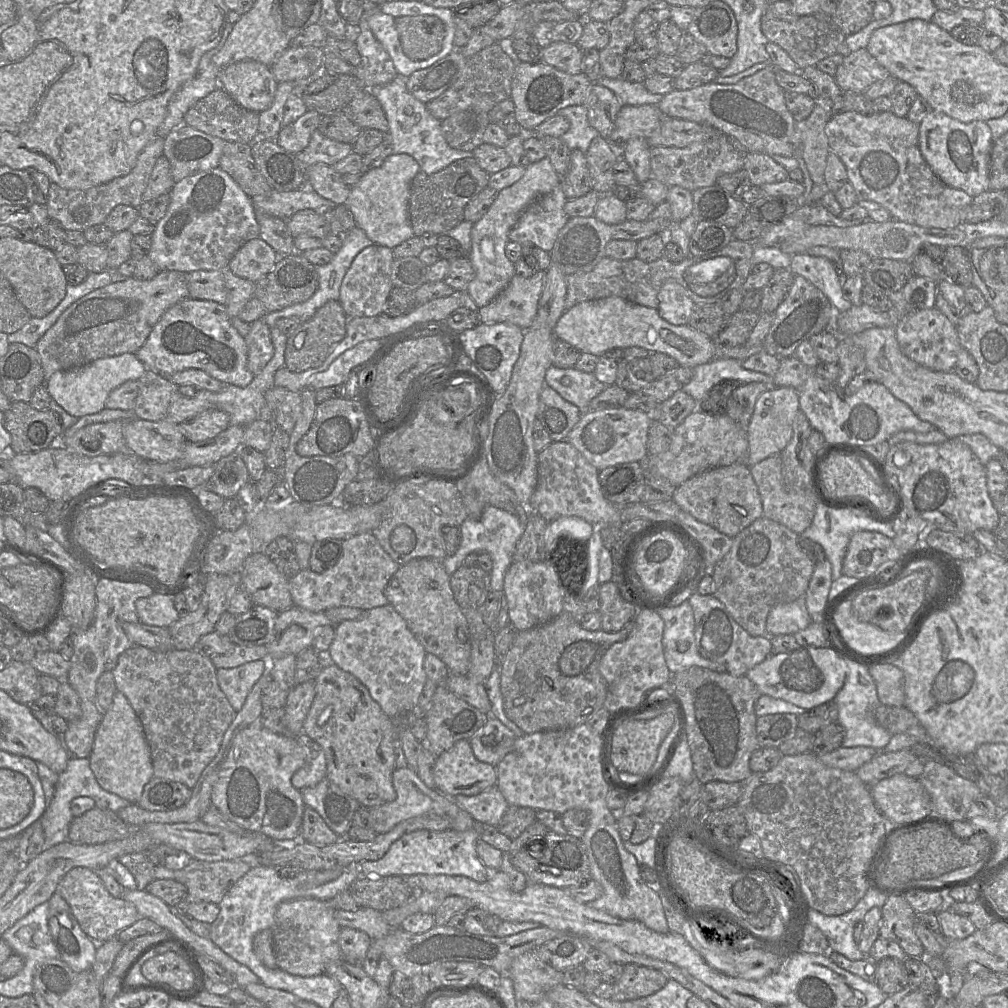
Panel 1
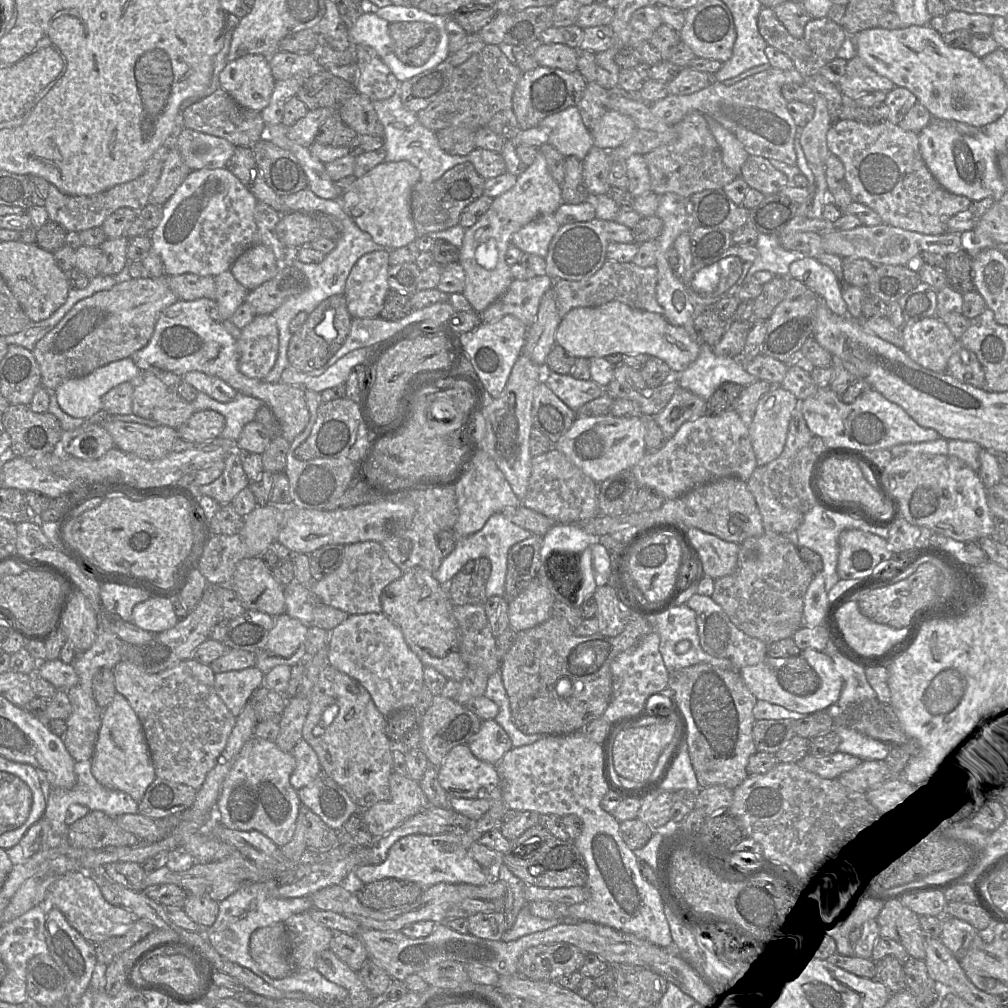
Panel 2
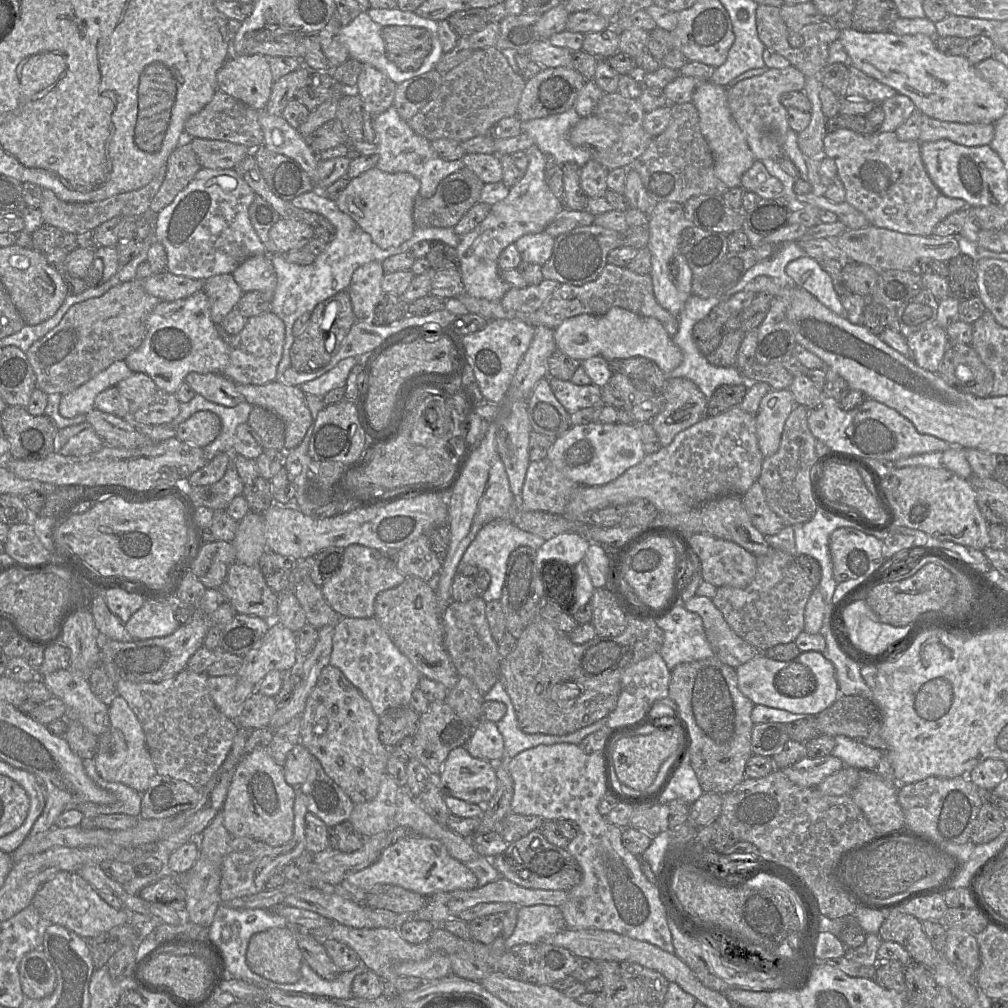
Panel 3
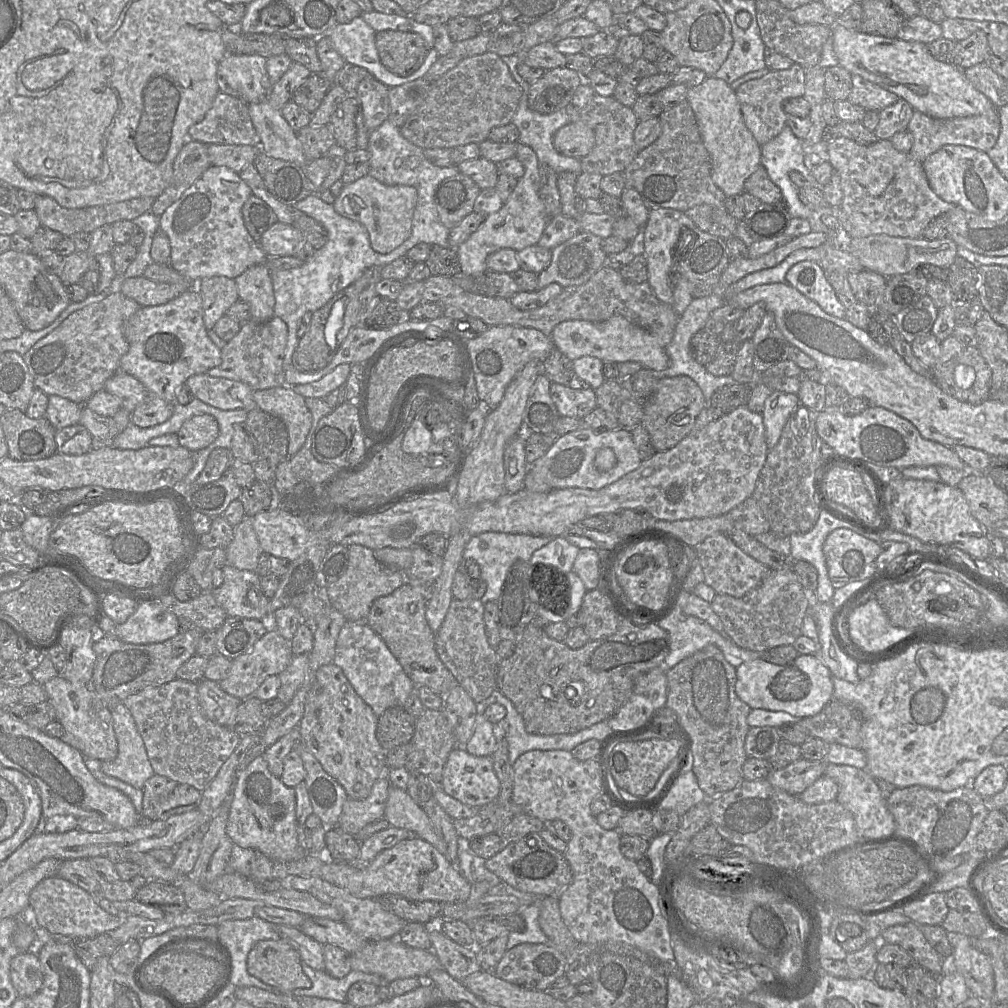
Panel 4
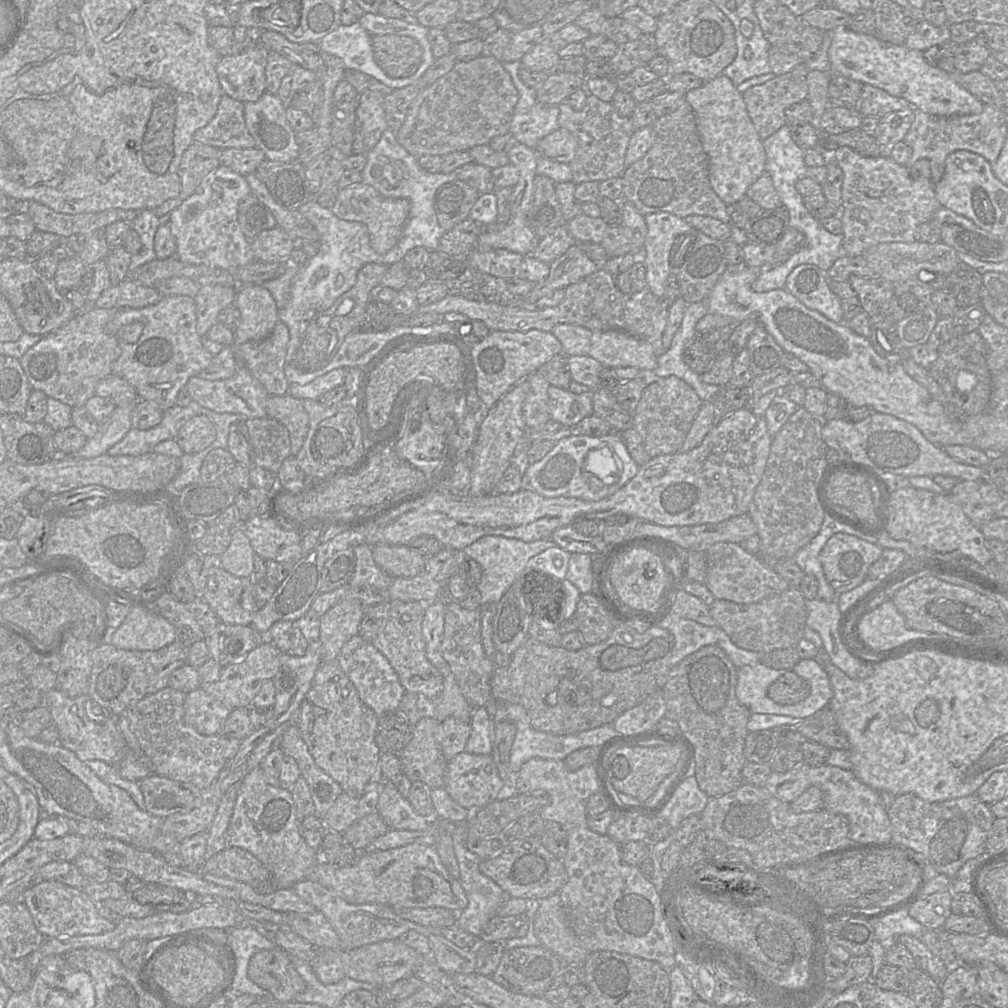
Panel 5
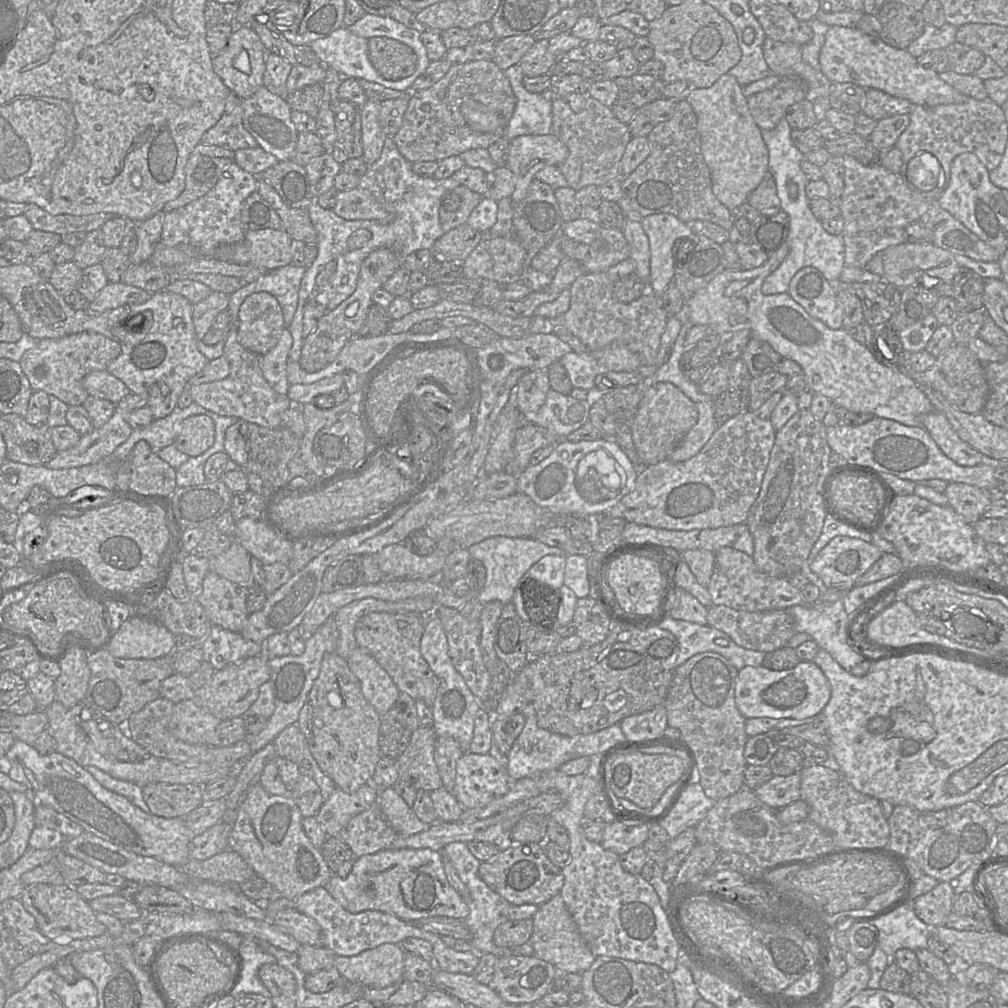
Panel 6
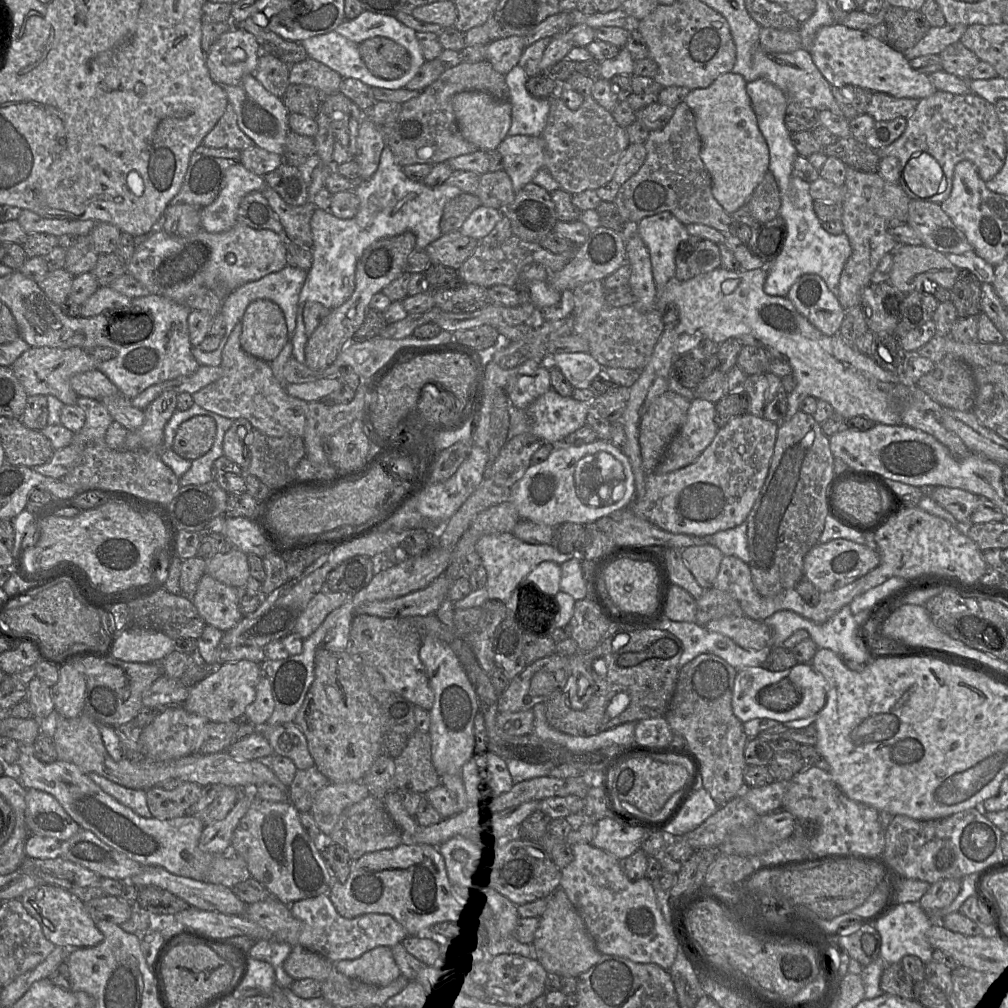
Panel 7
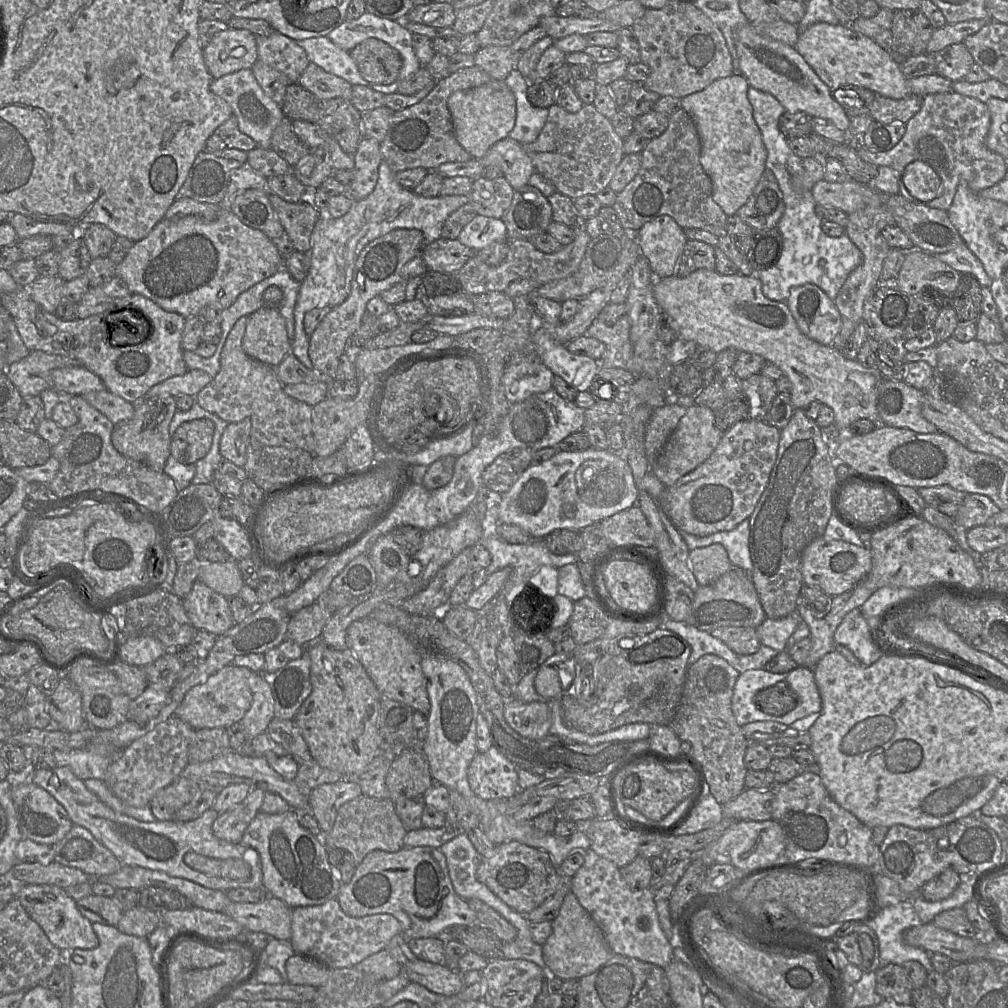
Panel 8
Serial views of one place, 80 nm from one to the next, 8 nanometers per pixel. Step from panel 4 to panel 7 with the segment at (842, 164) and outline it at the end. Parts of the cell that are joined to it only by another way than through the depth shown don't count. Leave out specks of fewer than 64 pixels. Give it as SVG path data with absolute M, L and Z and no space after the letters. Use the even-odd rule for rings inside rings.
M846 167L845 188L841 222L852 253L845 263L837 288L837 298L844 310L861 304L861 293L871 283L871 276L880 260L897 248L898 243L888 232L888 223L891 219L898 219L901 225L907 224L911 201L899 183L885 181L878 172L864 173Z

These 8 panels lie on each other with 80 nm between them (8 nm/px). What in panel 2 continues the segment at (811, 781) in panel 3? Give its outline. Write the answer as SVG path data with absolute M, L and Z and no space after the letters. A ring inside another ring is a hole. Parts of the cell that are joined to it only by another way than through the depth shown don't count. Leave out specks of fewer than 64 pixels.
M837 751L828 756L814 756L808 753L795 763L822 778L833 779L855 768L860 762L861 760L856 756Z

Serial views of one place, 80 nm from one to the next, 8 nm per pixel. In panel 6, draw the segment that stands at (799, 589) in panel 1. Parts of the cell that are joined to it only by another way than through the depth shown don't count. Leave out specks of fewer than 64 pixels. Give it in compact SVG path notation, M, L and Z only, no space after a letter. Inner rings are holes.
M713 605L708 607L707 624L729 635L737 645L764 653L787 647L788 641L796 634L794 618L785 609L748 612Z

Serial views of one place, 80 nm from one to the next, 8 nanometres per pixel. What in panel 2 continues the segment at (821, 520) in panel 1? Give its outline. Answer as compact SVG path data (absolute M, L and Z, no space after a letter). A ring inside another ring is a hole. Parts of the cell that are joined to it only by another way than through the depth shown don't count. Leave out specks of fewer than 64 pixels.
M815 504L812 509L804 514L802 522L796 530L799 546L810 548L821 556L823 562L822 575L824 577L825 589L827 592L829 592L840 580L837 574L839 556L838 537L842 531L847 529L859 529L870 532L881 536L888 541L888 529L872 527L861 520L826 510L818 504Z

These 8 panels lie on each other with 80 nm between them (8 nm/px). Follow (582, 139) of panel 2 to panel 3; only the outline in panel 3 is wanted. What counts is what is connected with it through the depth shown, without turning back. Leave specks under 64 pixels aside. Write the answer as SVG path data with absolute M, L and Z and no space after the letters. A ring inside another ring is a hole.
M571 108L545 118L521 121L521 128L522 133L529 136L546 156L553 157L561 166L575 163L581 168L592 158L593 153L575 147L569 141L570 130L580 119L576 110Z

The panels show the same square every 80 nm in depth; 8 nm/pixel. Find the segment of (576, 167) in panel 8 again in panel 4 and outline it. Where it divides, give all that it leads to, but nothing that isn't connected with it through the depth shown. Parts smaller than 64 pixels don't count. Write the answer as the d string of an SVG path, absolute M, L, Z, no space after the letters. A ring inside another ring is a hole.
M595 94L584 108L578 109L570 105L565 109L569 111L571 123L582 122L595 134L593 149L580 159L582 172L597 173L602 176L616 172L623 173L638 154L634 142L634 132L639 120L632 107L624 106L613 96L604 97Z

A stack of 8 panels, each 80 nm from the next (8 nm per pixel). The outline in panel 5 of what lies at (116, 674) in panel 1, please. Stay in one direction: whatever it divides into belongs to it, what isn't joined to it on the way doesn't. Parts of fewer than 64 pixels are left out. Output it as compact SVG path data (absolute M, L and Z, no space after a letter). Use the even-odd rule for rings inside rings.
M169 686L132 704L126 715L130 729L152 763L152 772L180 782L190 782L200 790L210 791L220 771L237 754L242 740L220 734L203 735L184 721L185 693Z

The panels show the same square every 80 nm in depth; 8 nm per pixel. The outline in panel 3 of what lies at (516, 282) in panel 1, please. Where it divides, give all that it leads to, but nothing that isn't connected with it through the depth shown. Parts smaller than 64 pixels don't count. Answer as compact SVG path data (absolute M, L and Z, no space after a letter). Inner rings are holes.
M543 279L536 285L509 288L500 303L508 311L531 313L539 309L559 285L558 281Z

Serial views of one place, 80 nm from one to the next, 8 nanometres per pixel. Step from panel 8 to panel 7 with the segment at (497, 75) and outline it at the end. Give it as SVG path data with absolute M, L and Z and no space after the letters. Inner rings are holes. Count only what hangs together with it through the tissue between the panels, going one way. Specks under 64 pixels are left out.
M510 36L486 45L486 58L492 67L499 73L506 76L514 68L525 49L524 38Z

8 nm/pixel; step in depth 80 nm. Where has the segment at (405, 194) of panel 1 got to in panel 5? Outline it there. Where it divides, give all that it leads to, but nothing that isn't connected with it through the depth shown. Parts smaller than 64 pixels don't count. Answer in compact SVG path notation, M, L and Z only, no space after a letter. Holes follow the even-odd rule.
M360 182L341 189L331 210L340 219L367 225L372 248L379 254L385 254L397 244L402 236L409 217L410 202L404 198L385 197L374 187Z

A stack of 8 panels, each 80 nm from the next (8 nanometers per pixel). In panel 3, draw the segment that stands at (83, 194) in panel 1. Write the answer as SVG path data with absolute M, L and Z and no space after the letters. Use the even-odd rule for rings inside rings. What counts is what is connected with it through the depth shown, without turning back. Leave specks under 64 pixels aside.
M162 167L154 178L142 188L116 194L109 198L94 202L66 202L59 199L52 190L44 189L42 203L39 207L44 221L43 223L60 228L66 233L77 235L87 230L93 230L103 222L116 216L137 218L141 215L150 213L150 203L159 190L164 176L165 167Z

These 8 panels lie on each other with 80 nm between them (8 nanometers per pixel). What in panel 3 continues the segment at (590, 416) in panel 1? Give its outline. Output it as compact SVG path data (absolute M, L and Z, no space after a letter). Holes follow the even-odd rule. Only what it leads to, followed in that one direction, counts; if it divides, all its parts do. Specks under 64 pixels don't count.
M590 422L570 426L554 441L547 458L566 477L577 484L600 486L615 480L627 469L640 463L645 455L639 425Z

